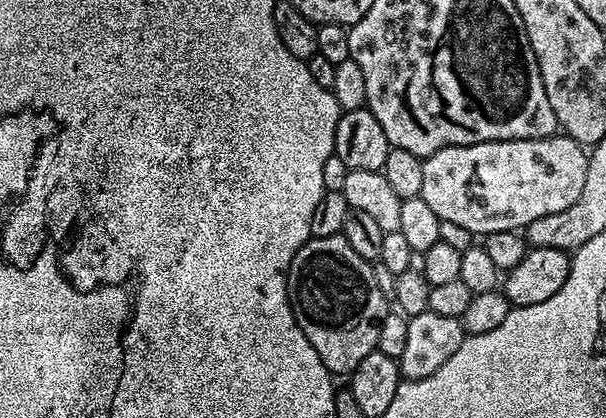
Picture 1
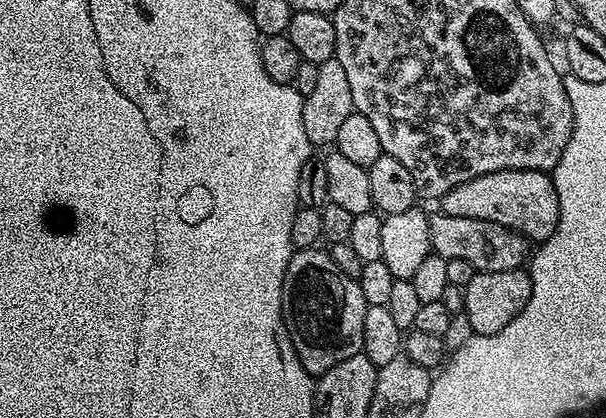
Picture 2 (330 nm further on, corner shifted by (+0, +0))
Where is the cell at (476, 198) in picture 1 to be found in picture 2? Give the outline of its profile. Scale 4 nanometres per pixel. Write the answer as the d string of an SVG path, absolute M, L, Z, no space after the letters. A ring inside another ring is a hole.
M502 170L482 174L470 182L462 182L462 186L454 186L454 190L442 198L442 211L454 218L482 218L486 222L498 222L520 232L529 241L543 242L552 237L558 226L560 199L549 173Z

